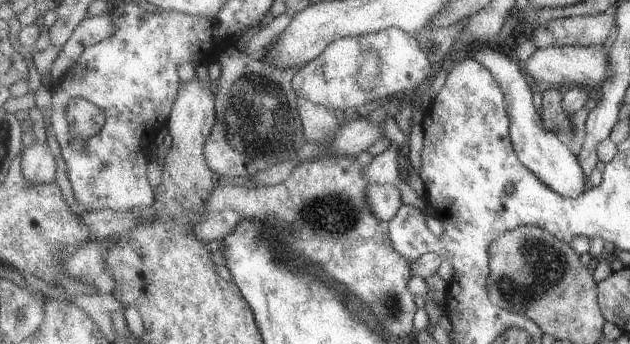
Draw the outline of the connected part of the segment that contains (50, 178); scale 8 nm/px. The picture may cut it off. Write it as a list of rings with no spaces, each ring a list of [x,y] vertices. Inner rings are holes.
[[[35,141],[23,150],[18,162],[28,184],[53,183],[57,178],[57,160],[49,147]]]

